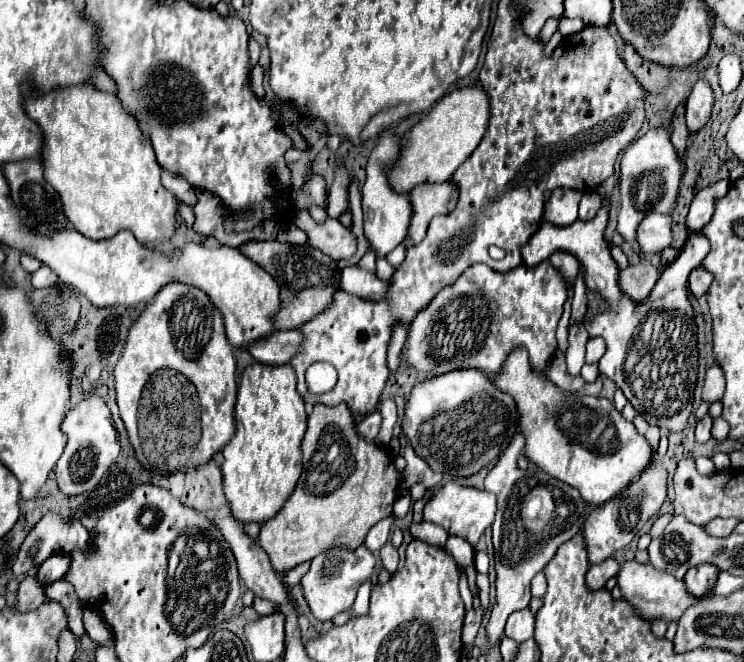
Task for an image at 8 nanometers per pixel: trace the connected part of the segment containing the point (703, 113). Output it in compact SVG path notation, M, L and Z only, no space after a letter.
M699 80L693 86L685 106L687 106L687 128L691 134L695 134L707 124L707 120L711 116L711 108L713 108L711 86L705 80Z

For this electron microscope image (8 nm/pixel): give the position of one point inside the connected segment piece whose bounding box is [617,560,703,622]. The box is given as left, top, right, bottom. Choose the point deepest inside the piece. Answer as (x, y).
(655, 595)

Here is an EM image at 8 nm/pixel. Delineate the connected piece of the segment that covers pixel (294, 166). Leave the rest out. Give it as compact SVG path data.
M287 150L285 154L285 164L291 170L292 181L291 184L295 185L295 190L299 190L303 186L303 176L309 164L309 156L307 152L299 152L299 150Z

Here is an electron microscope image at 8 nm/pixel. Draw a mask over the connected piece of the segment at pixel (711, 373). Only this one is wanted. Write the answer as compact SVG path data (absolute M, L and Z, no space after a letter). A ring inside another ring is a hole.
M713 364L709 370L707 370L707 376L705 376L705 382L703 382L703 402L717 402L721 396L723 396L723 390L725 390L725 376L721 372L721 368L717 364Z

